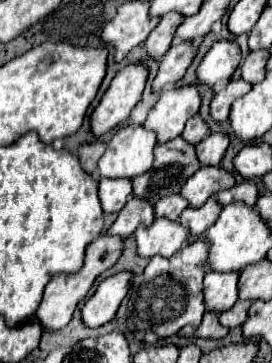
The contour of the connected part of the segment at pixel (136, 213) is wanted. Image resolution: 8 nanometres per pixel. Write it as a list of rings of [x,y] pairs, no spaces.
[[[130,198],[128,204],[120,210],[116,222],[110,226],[108,234],[126,240],[138,226],[150,226],[150,222],[154,222],[154,208],[146,200]]]

